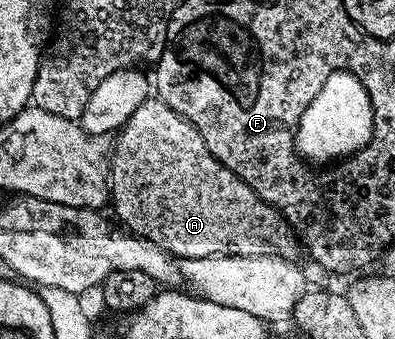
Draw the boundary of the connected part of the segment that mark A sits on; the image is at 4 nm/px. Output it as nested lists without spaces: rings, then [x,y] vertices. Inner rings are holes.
[[[149,98],[145,102],[141,102],[141,106],[137,106],[137,110],[133,110],[133,114],[124,122],[123,127],[118,129],[115,138],[115,144],[113,140],[113,151],[109,156],[109,204],[110,207],[115,207],[116,217],[114,216],[114,219],[126,231],[141,237],[143,240],[153,242],[157,247],[163,248],[166,252],[170,252],[176,258],[205,258],[206,256],[280,256],[286,260],[298,261],[300,259],[300,237],[297,235],[296,230],[287,223],[286,218],[273,205],[266,204],[253,189],[245,186],[245,182],[241,182],[241,178],[237,178],[233,174],[233,170],[229,170],[221,162],[217,162],[217,158],[213,158],[213,154],[209,154],[209,146],[205,146],[205,142],[197,129],[184,116],[174,112],[164,100]]]

